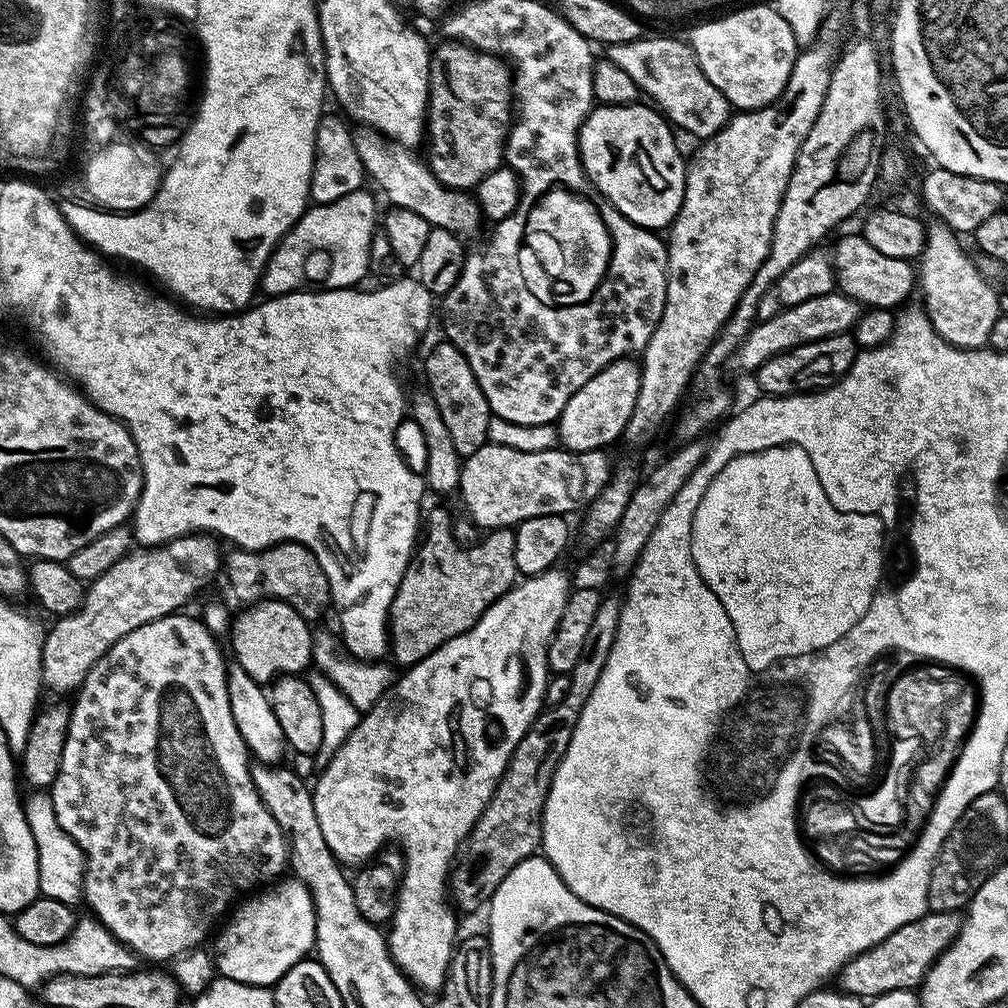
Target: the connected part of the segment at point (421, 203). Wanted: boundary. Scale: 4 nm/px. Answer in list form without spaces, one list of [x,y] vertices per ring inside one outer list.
[[[363,126],[355,129],[356,149],[358,158],[362,158],[362,166],[367,179],[372,180],[384,191],[389,205],[414,210],[414,214],[422,214],[426,222],[433,228],[450,230],[457,234],[472,232],[482,221],[482,211],[477,204],[475,195],[459,188],[448,188],[440,184],[423,159],[416,157],[417,153],[411,148],[404,148],[395,140],[376,131],[375,128]]]

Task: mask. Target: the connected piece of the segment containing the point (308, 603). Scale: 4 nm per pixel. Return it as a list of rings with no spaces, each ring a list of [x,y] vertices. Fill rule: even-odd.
[[[285,542],[264,548],[261,552],[236,548],[229,556],[227,553],[222,568],[225,573],[228,571],[228,584],[244,606],[261,600],[281,600],[294,606],[304,620],[315,622],[332,604],[330,582],[318,558],[305,544]]]

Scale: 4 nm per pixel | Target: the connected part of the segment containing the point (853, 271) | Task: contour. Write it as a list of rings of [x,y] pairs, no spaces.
[[[862,234],[842,237],[830,248],[830,259],[836,272],[836,288],[861,306],[896,310],[907,305],[908,295],[917,291],[918,272],[913,261],[890,258],[874,250],[874,246],[870,246]]]

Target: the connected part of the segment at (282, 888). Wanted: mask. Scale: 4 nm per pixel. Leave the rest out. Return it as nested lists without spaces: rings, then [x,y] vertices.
[[[295,878],[284,879],[277,879],[271,886],[249,895],[245,904],[237,903],[223,921],[224,929],[222,924],[220,937],[216,940],[216,952],[214,951],[214,968],[223,979],[243,984],[274,986],[280,981],[282,974],[286,974],[286,970],[290,970],[313,951],[316,943],[316,911],[308,887]]]

